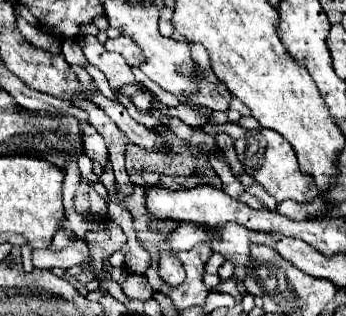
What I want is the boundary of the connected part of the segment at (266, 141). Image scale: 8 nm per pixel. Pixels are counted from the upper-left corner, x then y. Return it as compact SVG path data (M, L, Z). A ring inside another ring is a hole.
M263 127L251 129L241 139L235 139L233 145L235 145L237 157L239 157L241 165L245 167L247 175L251 175L255 181L259 181L265 187L265 191L269 195L273 195L277 201L293 199L297 203L305 203L305 201L311 201L311 199L315 199L319 195L319 189L313 183L313 179L305 177L301 173L297 157L295 157L295 151L275 131L263 129Z

